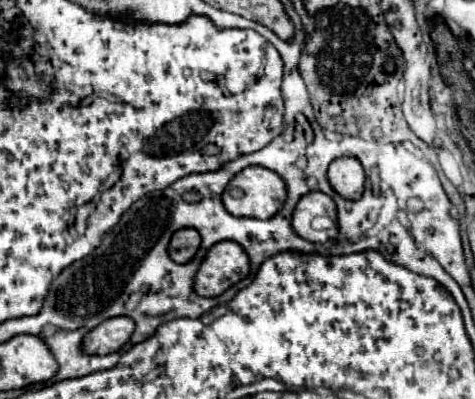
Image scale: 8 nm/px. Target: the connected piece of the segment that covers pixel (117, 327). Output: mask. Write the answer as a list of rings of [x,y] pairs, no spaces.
[[[128,316],[108,318],[84,336],[82,352],[96,356],[118,352],[128,342],[132,332],[134,332],[134,322]]]

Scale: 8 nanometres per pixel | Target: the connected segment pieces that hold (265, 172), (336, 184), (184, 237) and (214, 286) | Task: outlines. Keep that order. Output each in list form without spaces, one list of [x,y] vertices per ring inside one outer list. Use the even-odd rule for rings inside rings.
[[[264,166],[244,168],[226,184],[224,194],[222,194],[222,204],[232,216],[258,218],[258,220],[272,218],[282,208],[284,200],[286,200],[286,186],[284,186],[282,178]]]
[[[344,156],[328,168],[330,186],[346,200],[360,200],[364,192],[364,170],[356,158]]]
[[[180,228],[172,234],[168,254],[174,262],[182,264],[196,254],[198,246],[200,246],[200,234],[194,228]]]
[[[232,240],[214,244],[194,276],[194,292],[204,298],[214,298],[248,276],[248,258],[242,246]]]

